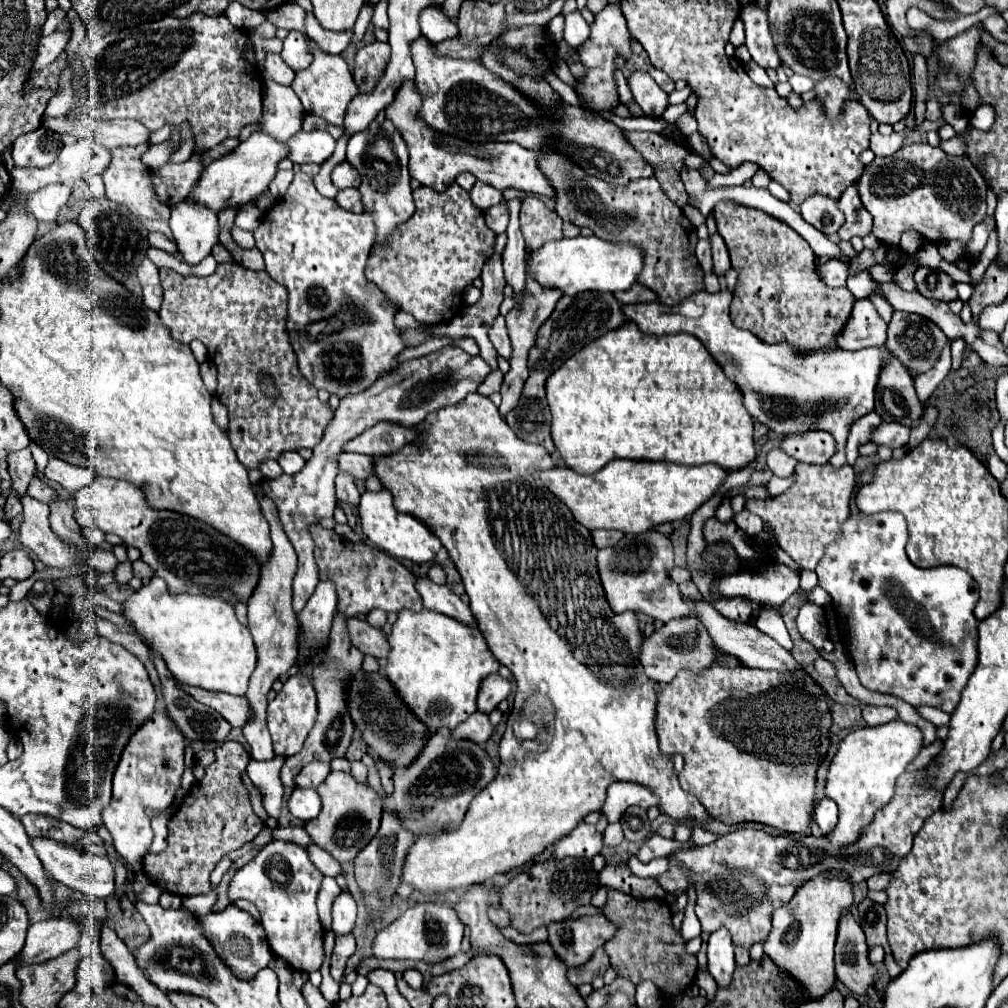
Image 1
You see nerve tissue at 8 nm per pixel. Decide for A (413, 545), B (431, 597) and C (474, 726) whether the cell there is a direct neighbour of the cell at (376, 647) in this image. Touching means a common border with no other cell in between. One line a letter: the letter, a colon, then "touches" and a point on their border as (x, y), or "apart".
A: apart
B: apart
C: apart

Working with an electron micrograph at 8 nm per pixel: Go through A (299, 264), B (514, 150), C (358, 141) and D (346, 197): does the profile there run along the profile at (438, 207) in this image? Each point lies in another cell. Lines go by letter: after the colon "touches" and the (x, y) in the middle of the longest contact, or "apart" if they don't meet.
A: touches (375, 283)
B: touches (435, 189)
C: touches (401, 223)
D: apart

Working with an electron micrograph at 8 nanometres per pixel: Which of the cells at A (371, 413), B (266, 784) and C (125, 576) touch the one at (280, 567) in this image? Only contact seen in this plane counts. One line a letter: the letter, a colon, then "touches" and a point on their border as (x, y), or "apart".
A: touches (289, 540)
B: touches (261, 760)
C: apart

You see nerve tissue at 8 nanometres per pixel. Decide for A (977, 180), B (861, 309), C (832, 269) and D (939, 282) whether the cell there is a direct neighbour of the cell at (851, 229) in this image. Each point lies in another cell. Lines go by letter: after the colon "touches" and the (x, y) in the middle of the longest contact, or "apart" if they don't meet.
A: touches (864, 207)
B: apart
C: apart
D: apart

